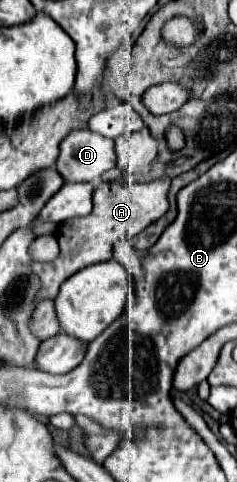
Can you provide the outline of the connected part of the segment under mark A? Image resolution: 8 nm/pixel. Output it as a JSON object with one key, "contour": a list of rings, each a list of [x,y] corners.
{"contour":[[[162,176],[152,182],[136,182],[136,184],[124,184],[120,180],[116,182],[100,182],[94,190],[94,210],[88,216],[72,218],[60,224],[58,228],[58,242],[60,242],[60,256],[52,262],[34,262],[32,268],[36,274],[40,274],[42,290],[40,300],[44,298],[56,298],[60,284],[76,274],[78,270],[106,262],[114,256],[114,246],[120,238],[132,238],[140,234],[146,226],[154,224],[168,212],[168,190],[170,190],[170,176]]]}

